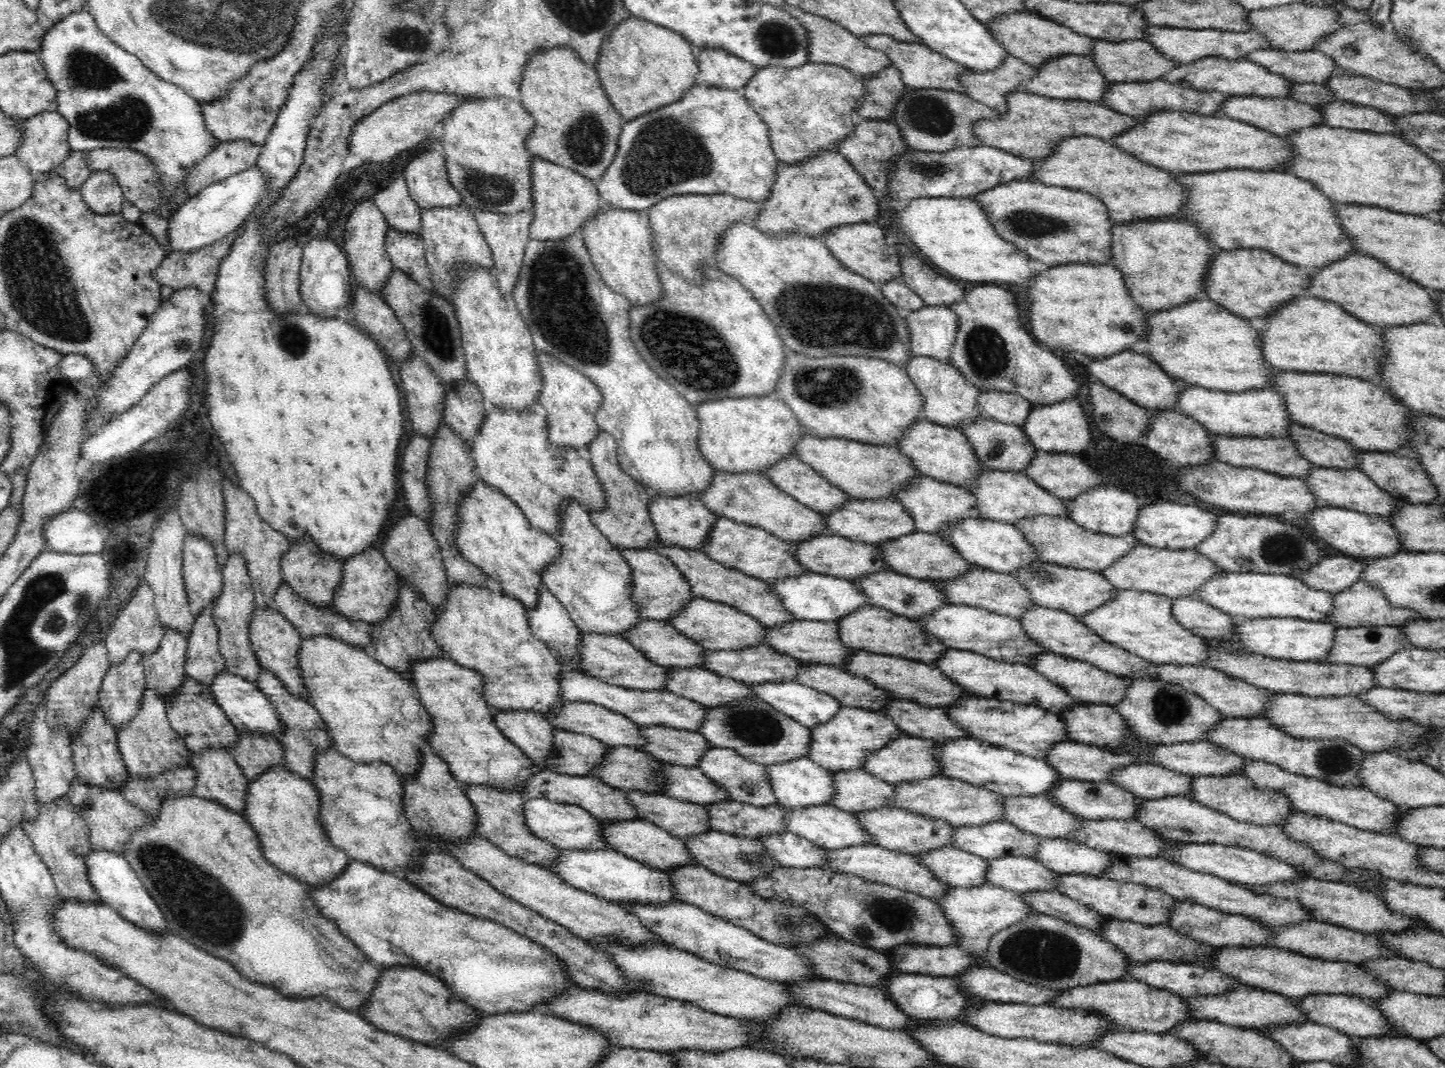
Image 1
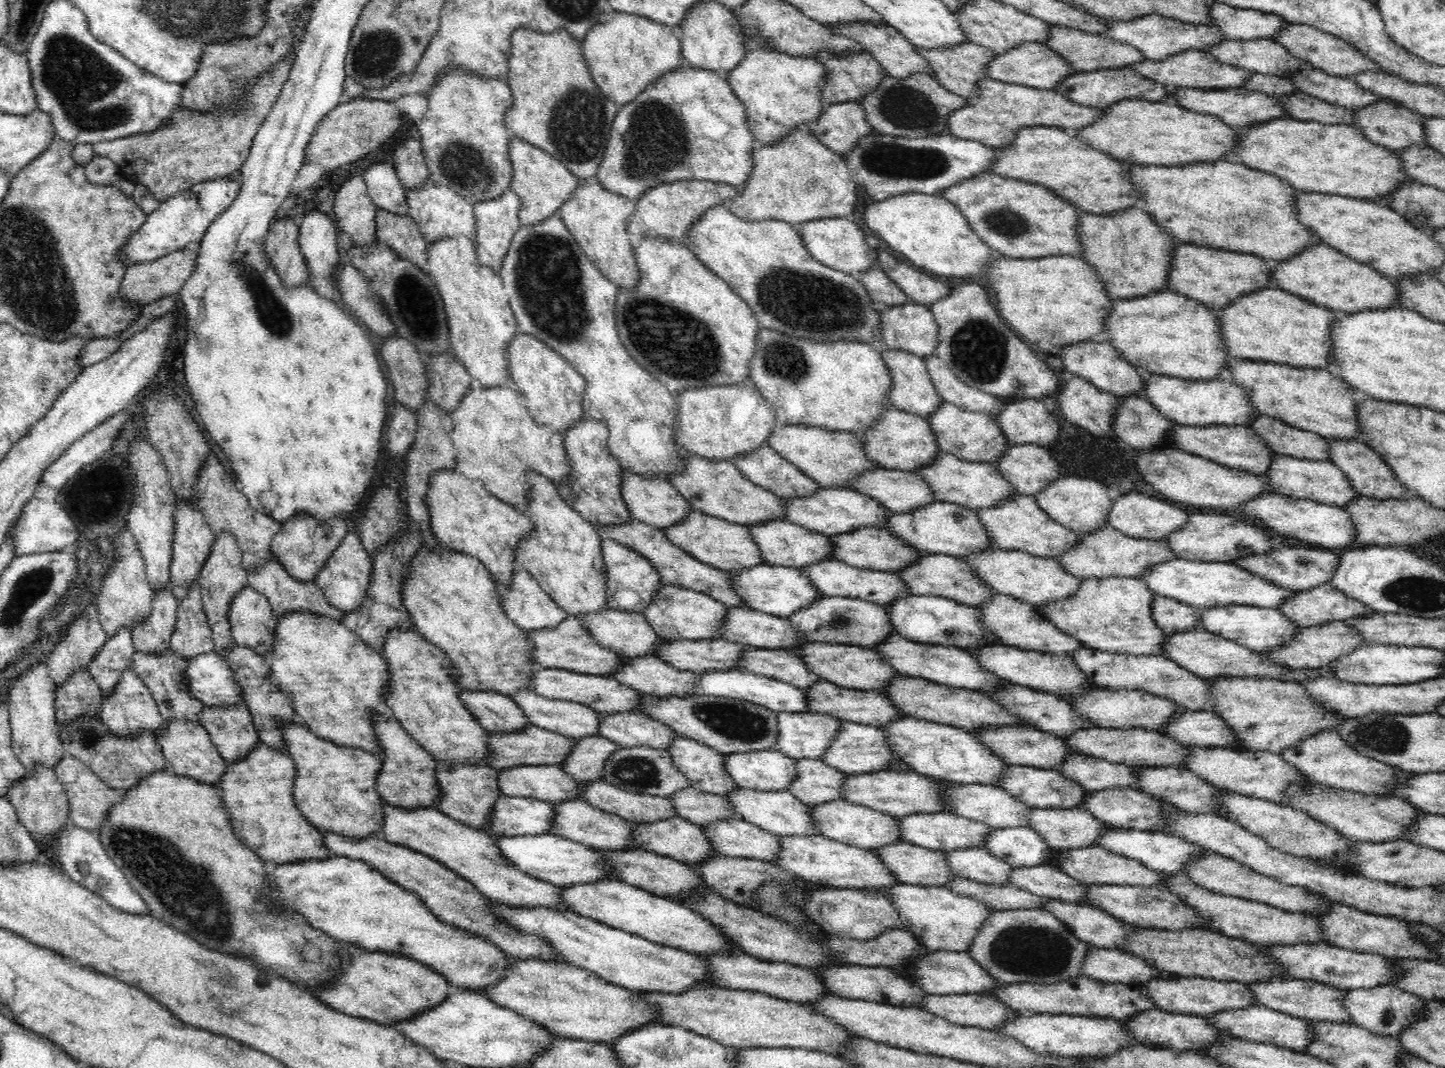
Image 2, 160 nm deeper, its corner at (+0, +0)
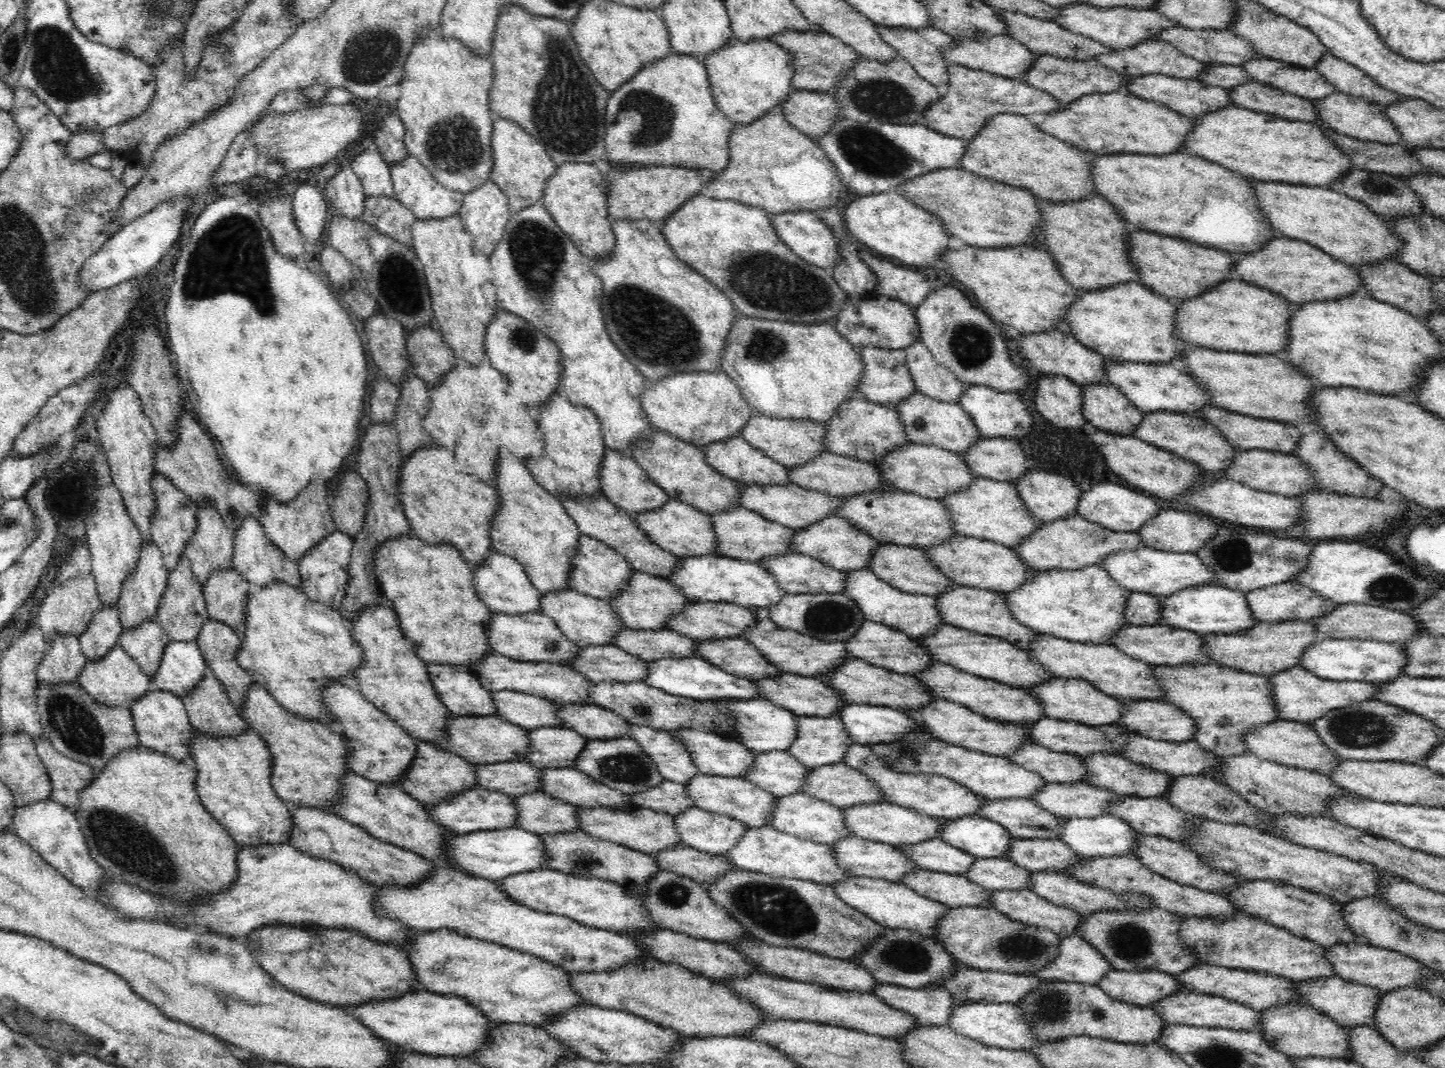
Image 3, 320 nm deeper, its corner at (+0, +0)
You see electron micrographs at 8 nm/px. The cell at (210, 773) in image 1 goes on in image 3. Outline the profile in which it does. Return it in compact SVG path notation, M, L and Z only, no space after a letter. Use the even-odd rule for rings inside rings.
M152 689L144 696L137 698L131 706L139 744L154 752L172 757L173 759L191 762L189 742L193 739L194 731L184 703L173 692Z

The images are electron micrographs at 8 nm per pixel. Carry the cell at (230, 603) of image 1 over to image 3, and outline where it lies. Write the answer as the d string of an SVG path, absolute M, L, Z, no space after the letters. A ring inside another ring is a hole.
M209 501L197 508L197 529L185 544L184 554L201 586L216 569L232 569L233 534Z

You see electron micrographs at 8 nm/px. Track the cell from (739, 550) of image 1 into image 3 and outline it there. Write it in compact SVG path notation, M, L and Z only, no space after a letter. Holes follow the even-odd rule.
M670 499L660 510L652 510L644 514L631 514L634 523L638 523L649 539L664 550L678 556L700 556L705 554L720 555L717 551L717 540L713 529L714 523L710 514L698 511L694 506L685 502Z

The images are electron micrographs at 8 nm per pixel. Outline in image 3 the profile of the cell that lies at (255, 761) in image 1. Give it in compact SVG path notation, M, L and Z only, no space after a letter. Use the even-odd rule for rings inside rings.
M210 669L191 693L179 699L184 703L191 725L200 733L225 737L249 730L224 685Z

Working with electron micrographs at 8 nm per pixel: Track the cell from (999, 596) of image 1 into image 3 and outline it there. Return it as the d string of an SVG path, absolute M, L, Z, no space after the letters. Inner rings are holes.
M881 543L869 558L867 569L895 589L910 594L930 595L946 592L955 584L925 555L923 549L911 546Z

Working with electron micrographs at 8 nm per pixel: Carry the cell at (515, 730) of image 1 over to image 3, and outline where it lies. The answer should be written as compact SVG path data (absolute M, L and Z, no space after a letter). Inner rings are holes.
M431 662L427 669L437 697L450 712L460 716L497 716L491 691L466 667Z

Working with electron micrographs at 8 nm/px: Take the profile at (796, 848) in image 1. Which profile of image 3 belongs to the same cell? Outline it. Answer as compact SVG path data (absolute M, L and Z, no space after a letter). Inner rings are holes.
M696 805L675 814L673 823L684 845L716 856L734 850L748 828L731 816L702 810Z

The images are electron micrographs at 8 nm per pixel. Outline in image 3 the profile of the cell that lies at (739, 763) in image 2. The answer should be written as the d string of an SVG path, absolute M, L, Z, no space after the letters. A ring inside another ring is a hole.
M680 727L670 732L673 740L679 740L688 750L692 762L700 773L714 776L741 777L745 775L755 761L755 753L748 750L741 742L735 741L724 734L692 727Z

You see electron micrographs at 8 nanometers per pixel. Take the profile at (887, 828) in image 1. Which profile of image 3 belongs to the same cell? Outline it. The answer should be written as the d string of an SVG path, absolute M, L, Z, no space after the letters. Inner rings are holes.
M794 793L778 797L771 808L771 821L769 827L774 830L781 830L786 834L792 834L798 838L810 839L812 842L832 846L838 839L851 836L843 822L842 807L834 806L819 798L814 798L804 793Z

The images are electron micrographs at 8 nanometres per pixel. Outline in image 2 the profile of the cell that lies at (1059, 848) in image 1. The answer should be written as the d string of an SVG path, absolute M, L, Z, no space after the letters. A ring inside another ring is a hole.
M1026 827L992 829L985 838L984 849L1014 867L1050 864L1054 848L1039 834Z

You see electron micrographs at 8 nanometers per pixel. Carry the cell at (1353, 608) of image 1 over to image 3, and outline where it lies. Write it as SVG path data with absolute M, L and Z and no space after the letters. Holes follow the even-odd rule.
M1295 580L1246 591L1245 597L1253 617L1258 621L1270 621L1271 623L1275 621L1310 621L1331 613L1337 607L1336 602L1318 596L1311 588Z

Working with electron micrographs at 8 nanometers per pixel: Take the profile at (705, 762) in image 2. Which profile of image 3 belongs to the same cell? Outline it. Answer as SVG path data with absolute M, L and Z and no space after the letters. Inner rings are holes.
M632 725L627 738L639 742L640 748L666 780L685 785L700 773L689 750L679 740L673 740L668 731Z

